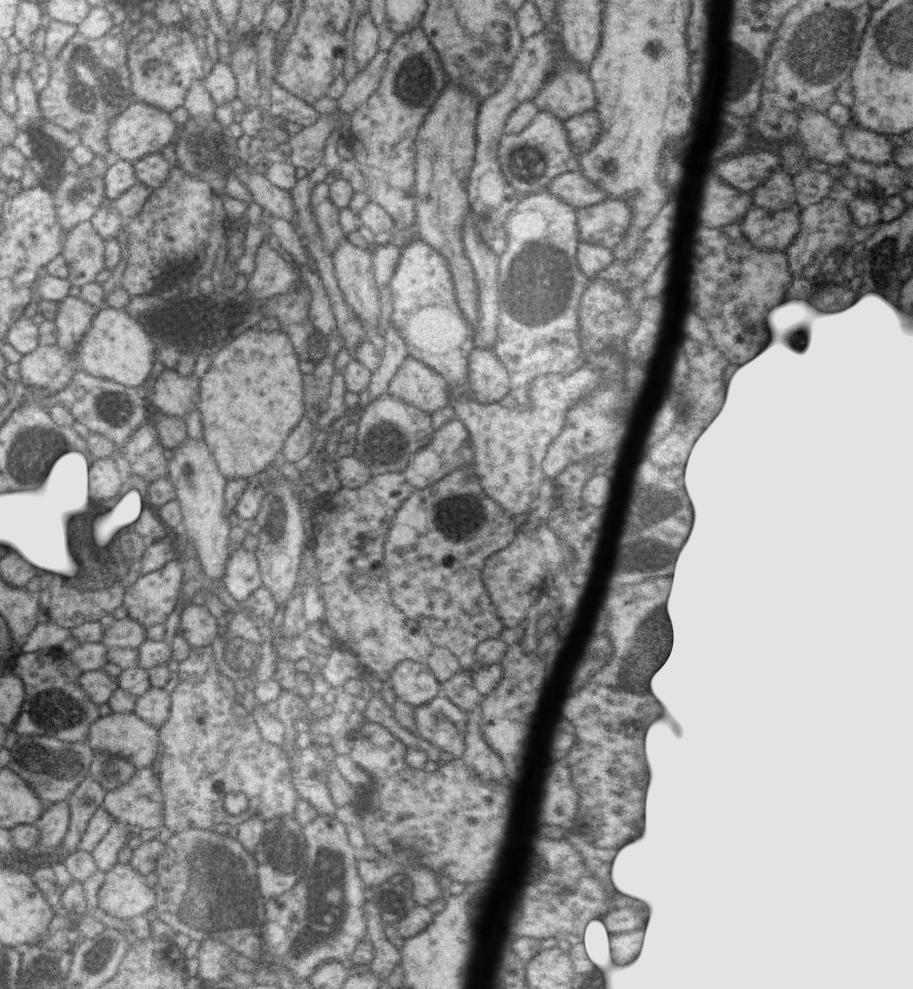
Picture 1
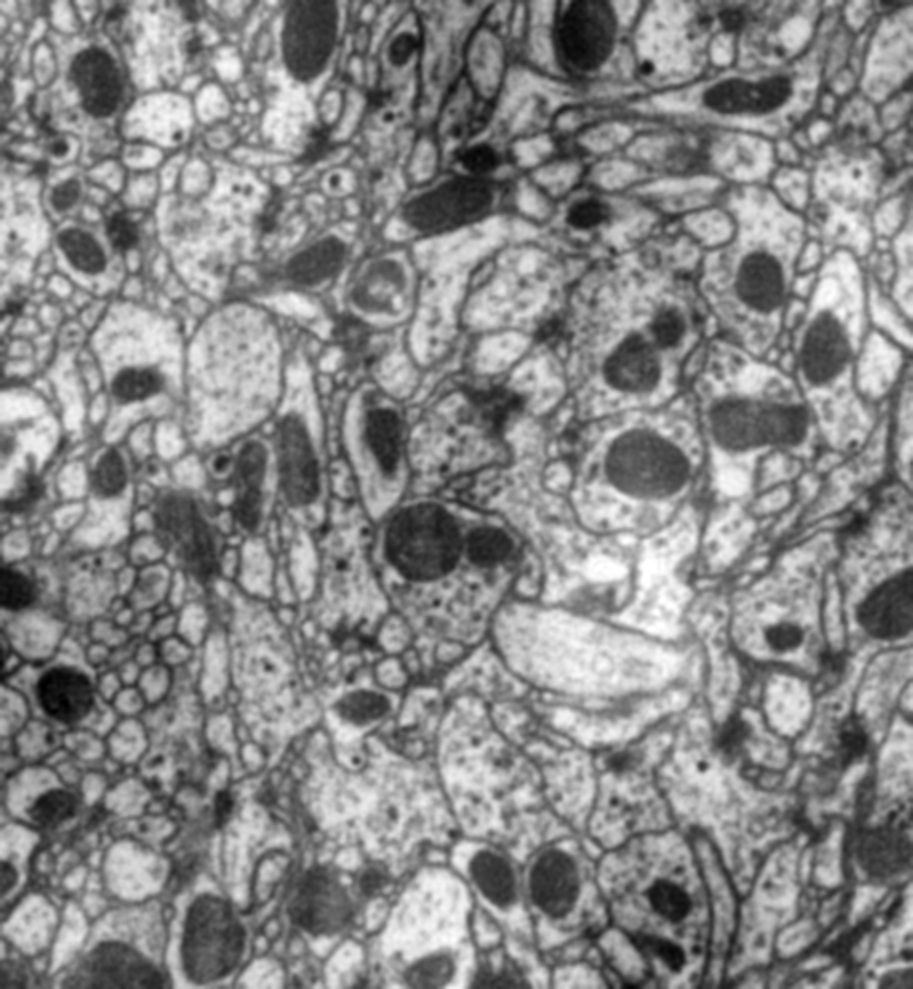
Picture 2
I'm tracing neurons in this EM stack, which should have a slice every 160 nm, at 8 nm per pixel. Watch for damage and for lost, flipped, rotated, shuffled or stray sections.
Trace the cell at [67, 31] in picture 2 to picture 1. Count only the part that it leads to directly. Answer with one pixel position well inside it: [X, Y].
[69, 8]

